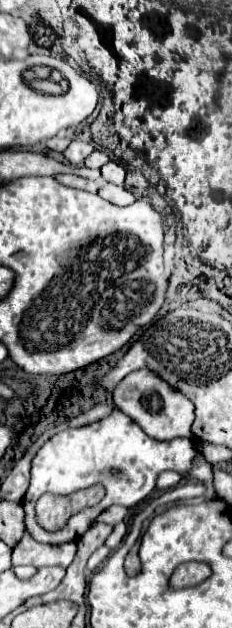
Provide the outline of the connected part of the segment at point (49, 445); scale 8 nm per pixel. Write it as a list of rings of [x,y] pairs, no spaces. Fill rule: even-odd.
[[[113,410],[107,418],[93,422],[91,426],[81,426],[81,428],[71,428],[65,432],[55,434],[49,438],[43,448],[37,452],[33,458],[33,468],[31,468],[31,486],[23,498],[23,508],[27,512],[27,532],[41,544],[49,546],[59,546],[67,542],[79,540],[87,528],[97,520],[97,516],[109,508],[111,504],[121,504],[121,506],[135,506],[141,502],[145,496],[149,496],[155,488],[155,480],[159,472],[163,470],[175,470],[179,474],[187,474],[187,470],[193,468],[197,458],[197,450],[193,440],[189,438],[173,438],[173,440],[153,440],[149,438],[137,422],[133,422],[127,414],[121,410]],[[93,484],[103,484],[107,494],[105,498],[93,506],[85,508],[79,514],[75,514],[63,530],[57,532],[47,532],[35,522],[35,502],[39,496],[45,492],[57,494],[57,496],[69,496],[77,490],[85,490]]]

